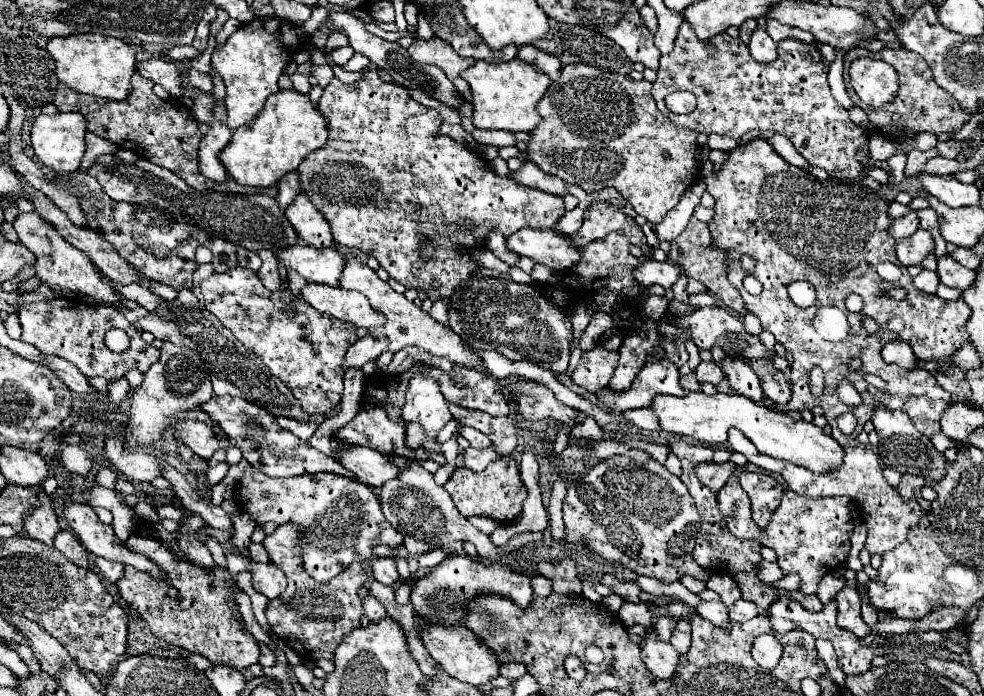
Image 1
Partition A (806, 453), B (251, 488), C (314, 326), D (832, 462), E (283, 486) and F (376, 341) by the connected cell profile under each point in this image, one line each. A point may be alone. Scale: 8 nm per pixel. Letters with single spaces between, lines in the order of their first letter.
A D
B E
C
F

